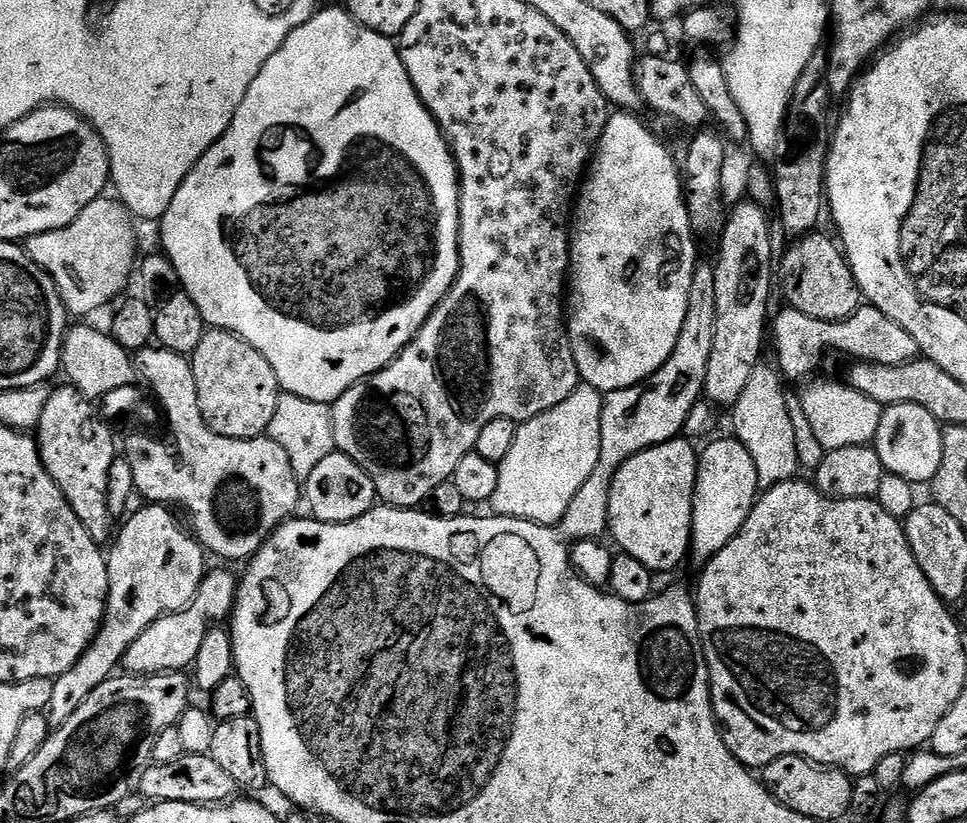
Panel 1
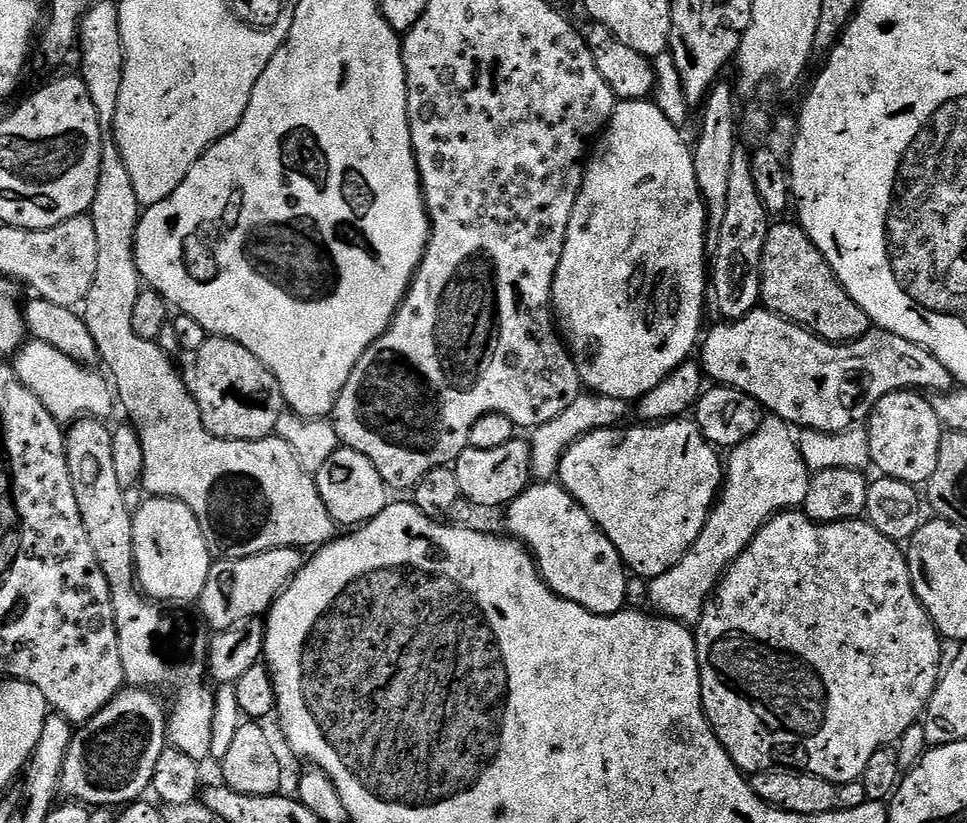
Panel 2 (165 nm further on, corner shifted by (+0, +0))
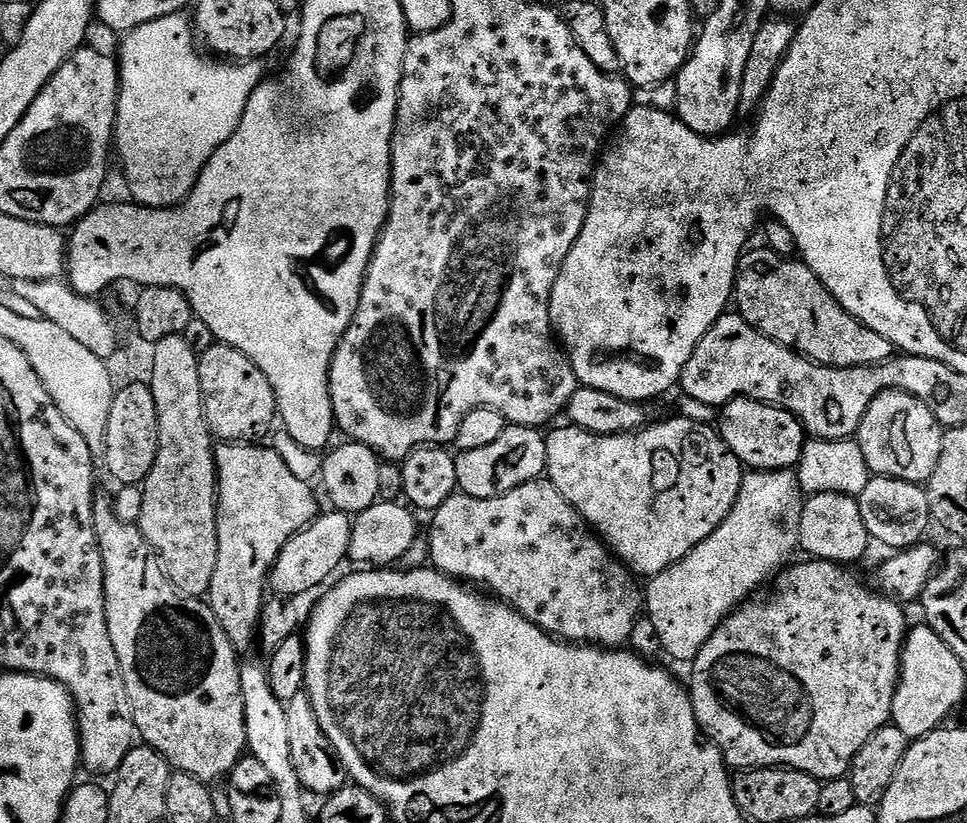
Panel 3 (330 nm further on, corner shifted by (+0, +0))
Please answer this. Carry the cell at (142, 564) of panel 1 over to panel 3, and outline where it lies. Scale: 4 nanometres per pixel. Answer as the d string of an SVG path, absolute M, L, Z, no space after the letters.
M171 336L162 338L158 342L157 353L155 355L154 380L150 385L154 394L154 406L158 410L158 458L154 458L154 466L150 474L143 482L142 494L142 514L138 517L138 523L142 534L147 538L152 551L156 553L165 574L172 584L180 592L185 592L187 596L203 597L210 586L210 578L214 578L214 566L218 562L218 534L216 533L216 448L214 447L214 437L208 428L208 423L204 420L204 399L202 398L202 382L200 381L200 358L190 350L190 345L185 342L183 336Z

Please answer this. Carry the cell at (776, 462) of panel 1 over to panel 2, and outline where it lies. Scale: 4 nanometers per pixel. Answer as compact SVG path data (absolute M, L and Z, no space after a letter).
M765 415L758 430L754 430L754 434L746 438L746 442L742 442L727 453L726 475L722 481L719 497L712 505L712 513L706 518L706 526L702 526L702 534L694 538L694 546L686 550L683 558L669 572L658 574L658 578L648 581L648 604L656 607L653 609L669 620L695 626L702 618L704 603L716 591L725 570L736 561L738 554L742 554L742 550L746 550L746 546L750 546L754 534L758 534L758 530L762 530L762 526L780 512L803 509L806 490L810 490L812 477L813 473L809 472L802 458L800 441L793 425L787 424L781 416Z

